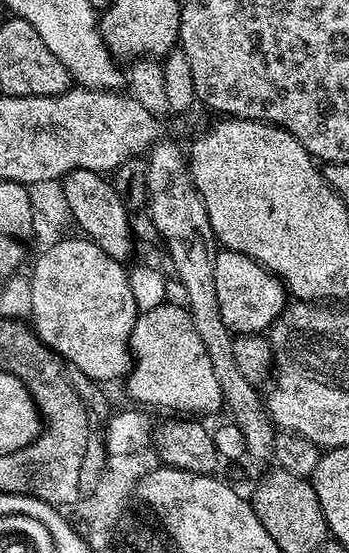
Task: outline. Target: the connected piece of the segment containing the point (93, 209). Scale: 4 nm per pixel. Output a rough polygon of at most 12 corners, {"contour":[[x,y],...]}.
{"contour":[[108,176],[61,181],[72,220],[113,261],[128,262],[131,213]]}

